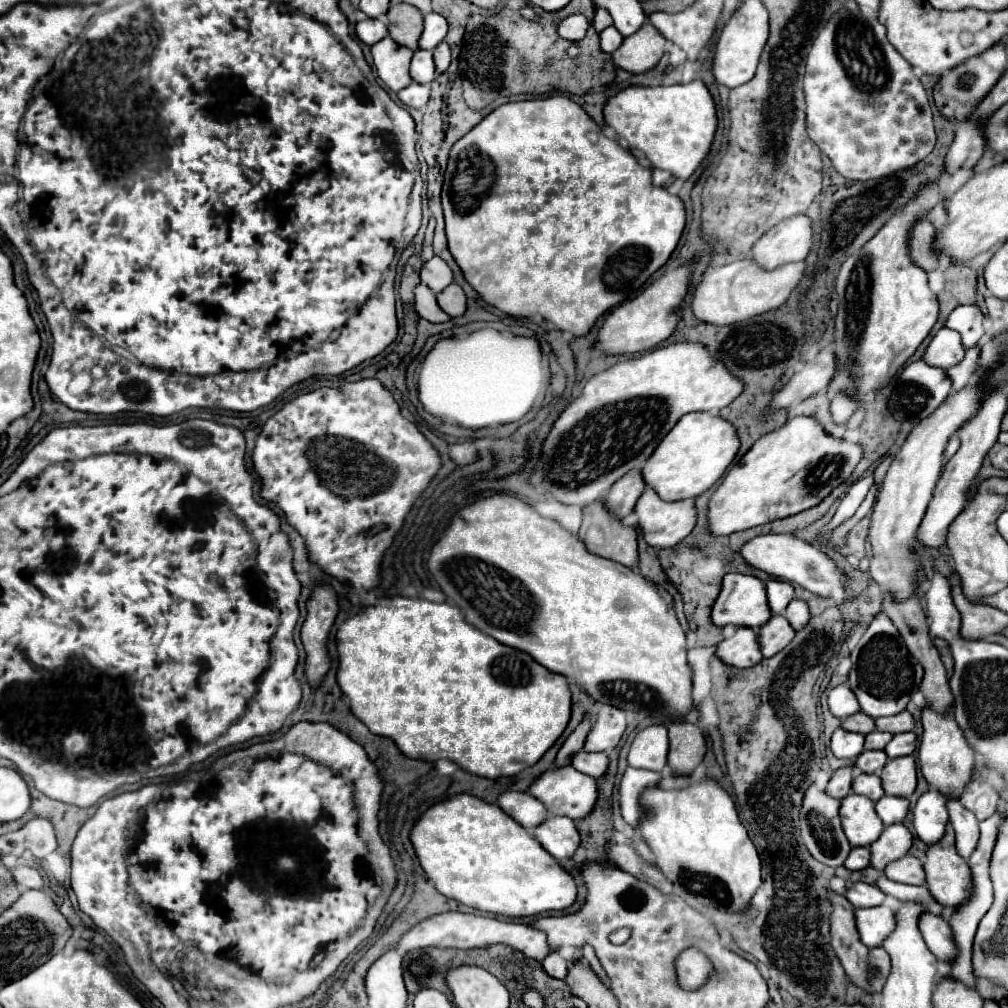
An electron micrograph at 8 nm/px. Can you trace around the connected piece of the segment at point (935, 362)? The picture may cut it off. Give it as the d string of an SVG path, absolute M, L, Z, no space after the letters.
M942 327L938 335L930 341L924 361L932 367L950 369L952 365L958 365L964 359L964 345L960 341L960 335L948 327Z

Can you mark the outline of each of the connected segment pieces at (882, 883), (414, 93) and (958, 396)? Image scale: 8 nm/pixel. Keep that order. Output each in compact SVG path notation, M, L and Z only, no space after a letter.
M878 877L876 885L886 893L886 895L892 895L896 897L898 901L916 901L916 903L924 903L928 905L930 909L936 907L936 901L932 899L930 891L924 887L924 885L904 885L904 883L898 883L898 881L890 881L888 877Z
M412 81L408 87L404 87L404 89L398 93L398 99L400 99L404 105L408 105L408 107L422 109L422 107L428 103L428 99L430 99L430 87Z
M968 383L954 395L950 395L930 417L922 419L900 451L894 455L894 461L884 477L884 483L878 491L874 515L868 531L868 539L872 543L872 551L876 553L870 559L870 575L878 581L882 591L890 591L894 599L908 599L914 589L914 577L920 573L924 577L924 569L912 561L912 547L916 539L916 531L924 511L932 499L932 491L942 471L942 457L948 439L968 423L980 409L984 401L986 385L982 383Z

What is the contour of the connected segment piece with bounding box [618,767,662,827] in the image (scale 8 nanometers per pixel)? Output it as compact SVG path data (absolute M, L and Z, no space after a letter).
M628 767L622 775L622 781L620 781L620 811L622 811L622 817L626 823L630 823L632 827L638 825L640 817L642 817L642 807L638 803L640 799L640 793L650 787L650 785L656 785L660 781L660 773L656 771L646 771L646 769L634 769L634 767Z

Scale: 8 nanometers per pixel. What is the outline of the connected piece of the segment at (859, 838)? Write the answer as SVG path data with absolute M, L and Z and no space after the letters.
M850 793L842 799L840 817L844 833L852 847L872 845L884 829L882 819L876 815L874 801L856 793Z

